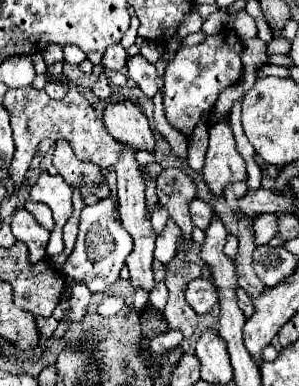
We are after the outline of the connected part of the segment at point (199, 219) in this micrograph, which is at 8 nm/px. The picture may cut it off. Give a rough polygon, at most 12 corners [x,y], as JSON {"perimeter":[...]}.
{"perimeter":[[206,201],[190,203],[192,223],[202,231],[210,227],[216,217]]}

